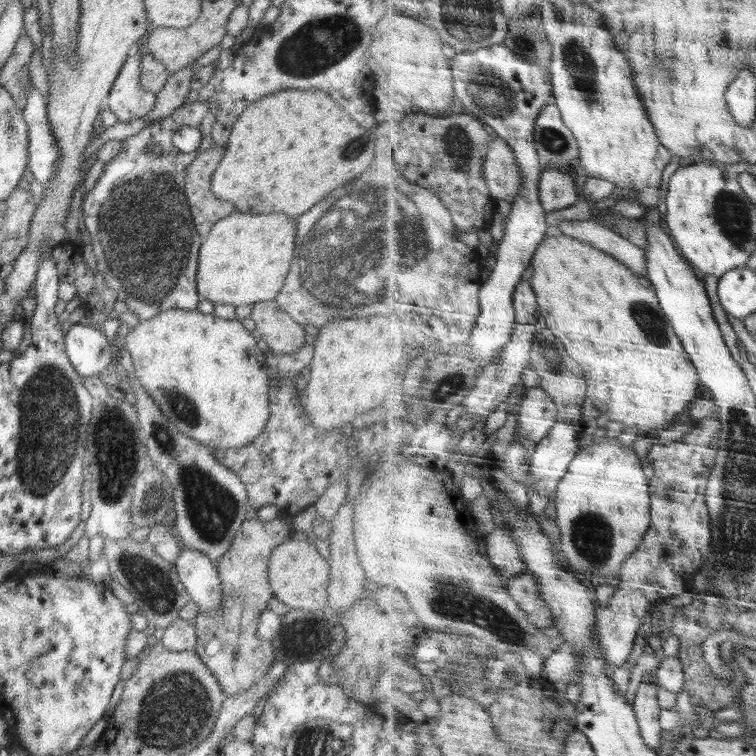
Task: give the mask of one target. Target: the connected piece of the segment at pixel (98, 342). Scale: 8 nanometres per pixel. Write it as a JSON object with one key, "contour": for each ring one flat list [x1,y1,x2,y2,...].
{"contour":[[82,322,74,323,63,339,71,365,83,378,99,375,118,351,110,336]]}

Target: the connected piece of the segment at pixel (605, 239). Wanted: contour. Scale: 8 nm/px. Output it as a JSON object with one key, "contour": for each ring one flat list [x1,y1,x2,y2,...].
{"contour":[[594,220,566,221,559,228,566,235,593,244,596,248,615,256,632,272,649,278,650,265,646,249,628,240,617,229,604,226]]}

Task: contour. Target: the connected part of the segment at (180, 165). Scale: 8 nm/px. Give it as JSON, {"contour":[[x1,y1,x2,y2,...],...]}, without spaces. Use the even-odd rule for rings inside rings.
{"contour":[[200,100,185,102,167,118,121,141,121,149,104,165,92,190,84,192,81,215,84,217,84,228,90,232,92,250,97,260,96,269,117,294,117,300,125,302,128,310,134,312,140,321,150,320,160,311,168,309,197,310,201,299,197,291,200,236,194,230,193,217,185,195,185,176,187,166,202,151,213,145,212,126,218,113,219,106,216,103,208,106],[184,126,194,127,202,134,201,145,191,153,182,152,172,144,174,133]]}

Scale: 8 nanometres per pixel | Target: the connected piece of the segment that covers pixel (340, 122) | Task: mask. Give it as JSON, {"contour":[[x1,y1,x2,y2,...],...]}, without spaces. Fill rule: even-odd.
{"contour":[[278,91,255,100,242,111,230,132,222,160,212,176,212,192,216,198,232,202,240,212,270,214,284,212,300,216,326,198,334,188,360,176,374,158,374,140,358,140,366,134,362,126,334,104,324,91]]}

